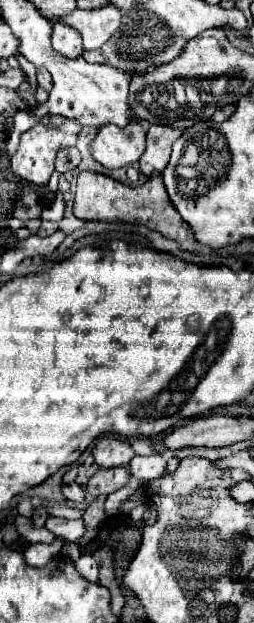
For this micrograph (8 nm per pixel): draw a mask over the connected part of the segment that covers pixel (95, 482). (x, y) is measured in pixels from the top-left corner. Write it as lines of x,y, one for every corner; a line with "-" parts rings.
120,466
120,468
100,468
86,484
86,492
90,496
108,496
116,490
120,490
122,486
126,486
130,480
128,468

